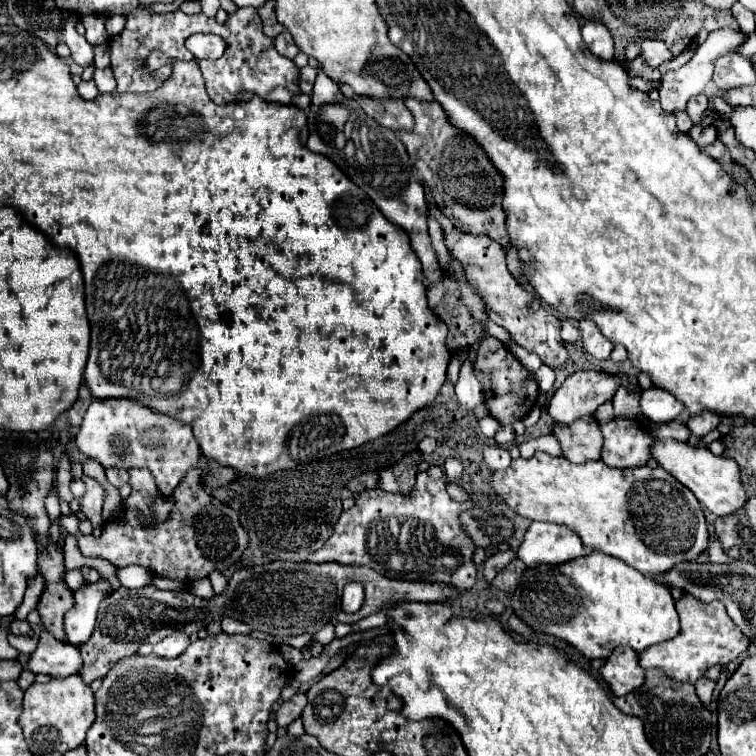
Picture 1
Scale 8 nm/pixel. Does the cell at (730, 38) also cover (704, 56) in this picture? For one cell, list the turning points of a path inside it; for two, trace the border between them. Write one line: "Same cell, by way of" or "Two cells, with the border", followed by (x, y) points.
Same cell, by way of (717, 44)

